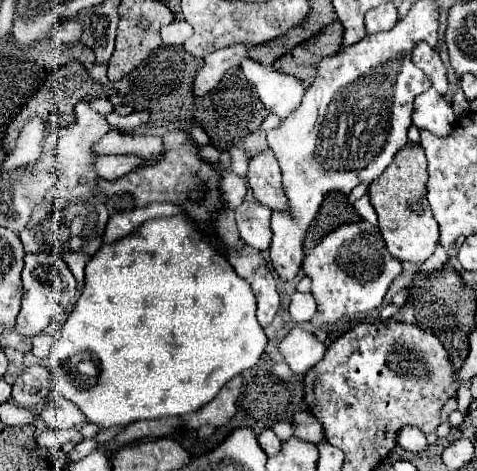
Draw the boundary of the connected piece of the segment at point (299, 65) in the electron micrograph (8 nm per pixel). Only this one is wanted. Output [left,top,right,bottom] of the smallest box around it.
[274,22,342,86]

